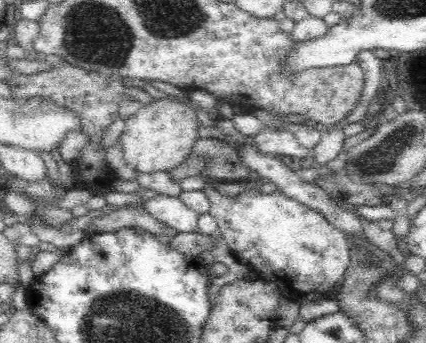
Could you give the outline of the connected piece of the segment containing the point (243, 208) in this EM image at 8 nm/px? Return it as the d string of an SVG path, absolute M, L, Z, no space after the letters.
M213 186L206 187L203 191L209 199L209 213L217 222L219 235L212 237L212 235L200 232L199 229L191 233L176 233L170 242L173 249L180 251L186 257L201 261L205 252L212 253L214 245L219 240L225 240L227 248L239 259L247 262L257 273L257 278L273 282L280 289L283 297L304 305L316 299L337 299L336 287L341 285L341 281L346 275L346 269L350 265L350 245L346 235L331 225L321 212L280 192L264 194L260 193L258 189L251 189L231 198L220 195Z

